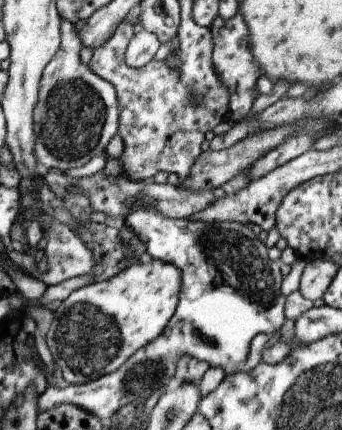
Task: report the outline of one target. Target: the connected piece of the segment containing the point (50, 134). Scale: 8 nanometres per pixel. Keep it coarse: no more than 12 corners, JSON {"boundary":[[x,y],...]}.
{"boundary":[[75,25],[43,70],[37,162],[65,171],[105,153],[121,112],[81,62]]}

